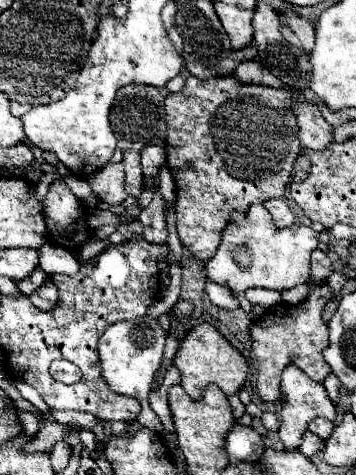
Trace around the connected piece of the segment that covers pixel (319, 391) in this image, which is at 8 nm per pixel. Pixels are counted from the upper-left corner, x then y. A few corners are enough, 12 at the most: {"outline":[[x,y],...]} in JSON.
{"outline":[[298,366],[282,372],[280,440],[300,446],[316,416],[336,422],[324,384]]}

